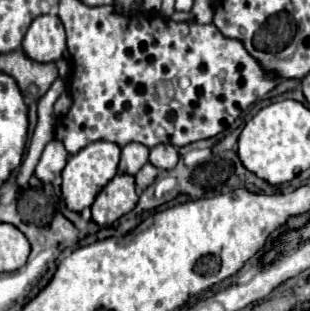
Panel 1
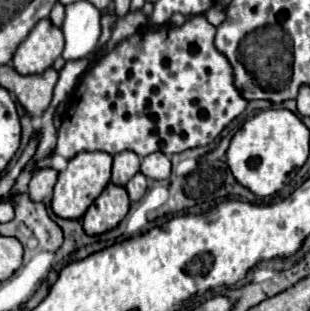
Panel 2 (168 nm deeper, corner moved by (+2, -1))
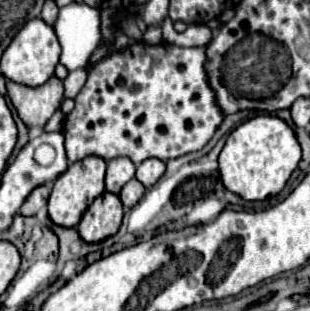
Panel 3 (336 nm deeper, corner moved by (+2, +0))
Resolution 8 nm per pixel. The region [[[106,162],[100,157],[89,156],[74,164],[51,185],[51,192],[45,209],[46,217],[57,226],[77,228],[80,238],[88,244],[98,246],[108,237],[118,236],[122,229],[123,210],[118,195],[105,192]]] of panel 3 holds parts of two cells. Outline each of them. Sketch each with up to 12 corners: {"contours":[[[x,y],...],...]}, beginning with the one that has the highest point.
{"contours":[[[89,156],[51,185],[46,217],[77,228],[105,192],[106,162]],[[104,192],[77,225],[80,238],[98,246],[118,236],[125,211]]]}

